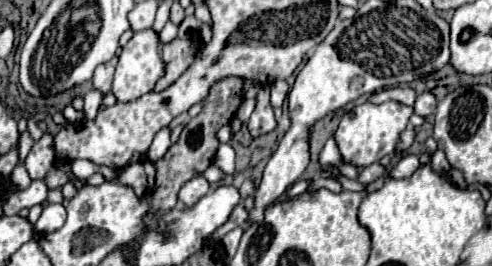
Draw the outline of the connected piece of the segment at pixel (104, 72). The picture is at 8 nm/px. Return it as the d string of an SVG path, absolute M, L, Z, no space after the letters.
M114 57L112 61L108 61L106 65L100 65L100 67L94 71L92 87L98 89L98 91L102 91L102 95L108 95L108 93L110 93L110 85L112 85L112 75L114 75L116 63L118 63L118 57Z

